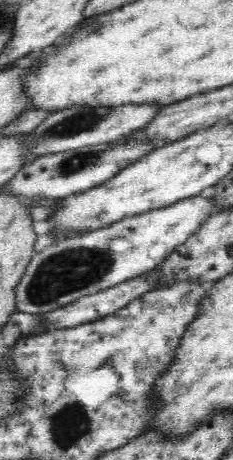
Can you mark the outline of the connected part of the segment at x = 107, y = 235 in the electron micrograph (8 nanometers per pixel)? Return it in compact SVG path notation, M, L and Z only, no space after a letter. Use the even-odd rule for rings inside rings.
M200 193L168 207L128 216L108 227L50 245L35 253L28 263L16 287L16 307L24 313L45 314L158 268L214 212L214 198Z

